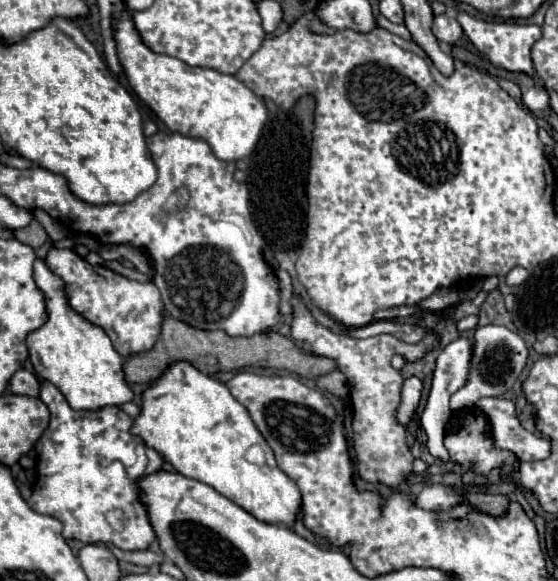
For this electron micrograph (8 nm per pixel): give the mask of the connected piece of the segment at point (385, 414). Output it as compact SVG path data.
M294 295L294 319L292 319L292 337L296 341L308 341L312 353L322 357L334 357L340 371L348 379L348 389L354 407L352 431L354 431L354 451L358 459L358 471L362 479L370 483L384 483L388 487L398 487L412 473L412 453L406 443L406 427L398 423L396 409L400 405L400 389L404 377L400 371L390 367L390 359L396 353L408 349L408 345L390 335L376 335L370 339L354 339L348 335L334 333L310 315L300 297Z

